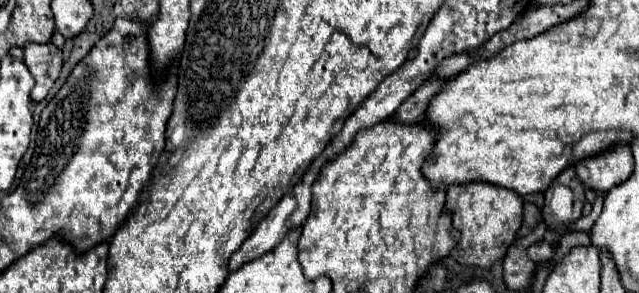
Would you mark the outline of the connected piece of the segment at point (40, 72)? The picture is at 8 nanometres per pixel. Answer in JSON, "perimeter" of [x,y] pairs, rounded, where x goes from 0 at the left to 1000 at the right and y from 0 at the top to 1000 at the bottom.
{"perimeter":[[[44,147],[38,160],[38,215],[56,270],[50,345],[66,345],[94,256],[97,174],[85,147]]]}

